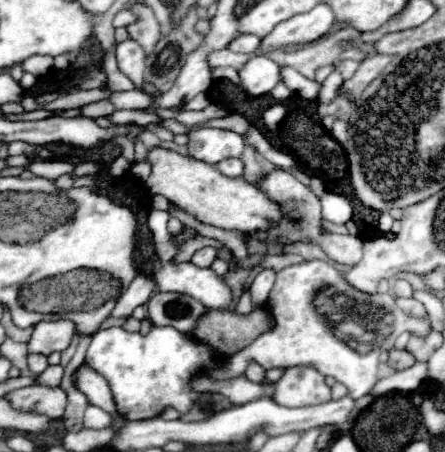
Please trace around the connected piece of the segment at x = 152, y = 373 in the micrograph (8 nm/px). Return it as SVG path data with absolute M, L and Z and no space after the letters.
M123 327L99 329L85 355L85 367L107 379L117 411L129 421L153 419L167 407L175 407L179 413L189 411L191 403L199 397L189 389L191 379L217 361L219 357L207 345L169 327L153 327L147 335L129 333Z

